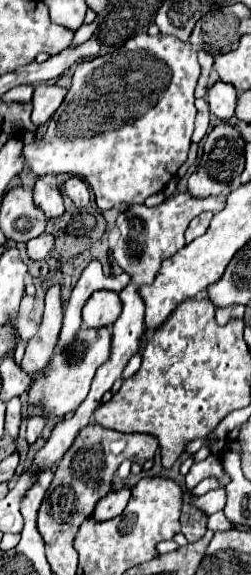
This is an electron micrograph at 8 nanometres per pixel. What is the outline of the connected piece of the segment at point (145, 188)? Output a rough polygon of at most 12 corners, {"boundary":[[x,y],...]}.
{"boundary":[[137,34],[81,62],[37,176],[143,204],[187,160],[197,50]]}

